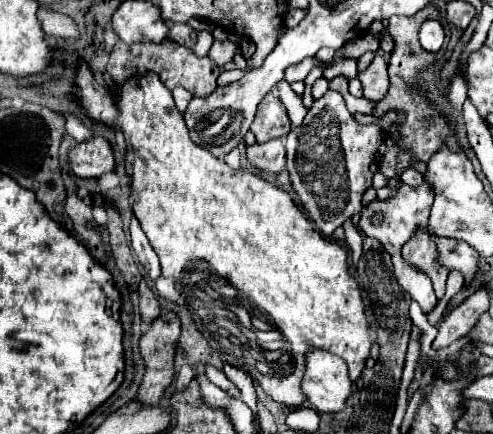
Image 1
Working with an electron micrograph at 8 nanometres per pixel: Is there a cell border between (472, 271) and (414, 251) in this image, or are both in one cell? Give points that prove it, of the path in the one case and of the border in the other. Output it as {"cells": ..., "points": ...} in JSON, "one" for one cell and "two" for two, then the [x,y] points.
{"cells":"two","points":[[433,237],[433,240],[436,242],[437,245],[438,261],[444,267],[447,267],[449,270]]}

